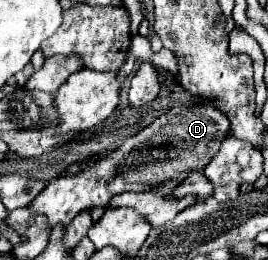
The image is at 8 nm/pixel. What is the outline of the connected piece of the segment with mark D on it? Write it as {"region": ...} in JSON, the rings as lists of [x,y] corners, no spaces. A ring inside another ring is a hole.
{"region":[[[184,102],[172,106],[150,126],[126,138],[106,160],[96,162],[76,176],[62,174],[50,180],[30,204],[32,214],[44,214],[50,226],[62,224],[66,228],[76,214],[94,206],[106,208],[106,202],[124,190],[144,190],[148,182],[182,182],[192,170],[202,168],[214,156],[216,144],[222,142],[228,128],[228,118],[210,104]]]}

